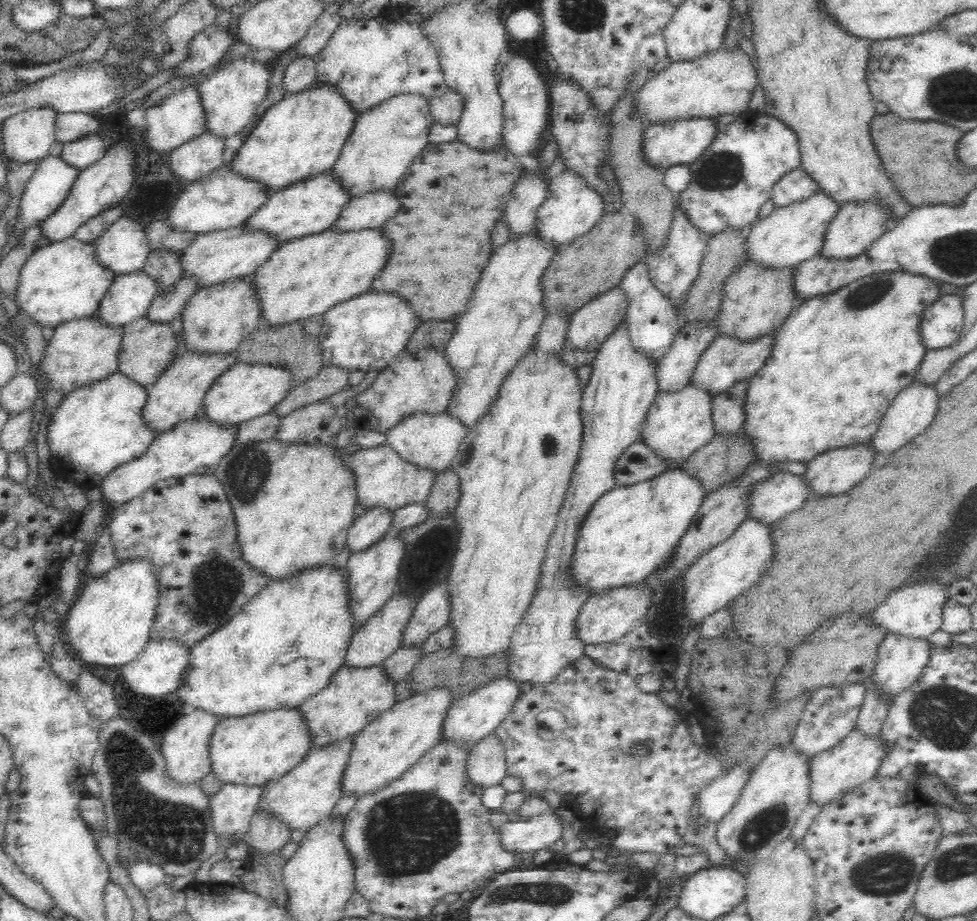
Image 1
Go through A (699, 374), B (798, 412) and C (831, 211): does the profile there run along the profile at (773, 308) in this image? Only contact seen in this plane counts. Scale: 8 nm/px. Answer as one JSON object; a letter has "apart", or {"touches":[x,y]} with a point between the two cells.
{"A":{"touches":[748,338]},"B":{"touches":[786,317]},"C":{"touches":[772,267]}}

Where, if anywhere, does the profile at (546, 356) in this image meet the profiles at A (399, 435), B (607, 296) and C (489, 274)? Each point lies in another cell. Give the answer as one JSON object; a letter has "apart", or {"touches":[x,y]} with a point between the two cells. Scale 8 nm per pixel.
{"A":{"touches":[458,448]},"B":{"touches":[569,329]},"C":{"touches":[508,372]}}

